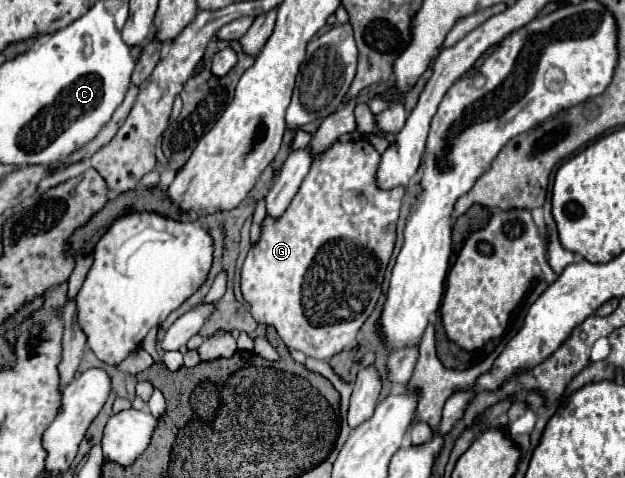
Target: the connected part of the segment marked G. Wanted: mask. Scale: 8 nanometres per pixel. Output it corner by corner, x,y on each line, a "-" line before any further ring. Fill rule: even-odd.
359,139
359,141
347,141
347,143
335,143
331,145
319,159
313,161
307,177
303,179
301,183
301,189
299,193
295,195
295,199
291,201
289,209
283,213
281,219
265,219
263,221
263,233
261,233
261,239
257,245
251,247
251,251
247,253
247,259
243,263
243,269
241,269
241,291
243,291
243,297
245,297
245,303
249,303
251,307
251,315
257,323
263,323
263,325
273,325
279,333
279,337
283,339
283,343
293,351
303,351
307,357
313,357
313,359
331,359
333,355
341,353
345,347
349,347
353,341
355,341
355,335
359,331
359,327
365,323
365,319
371,315
371,311
375,309
377,305
377,299
381,295
381,283
383,283
383,275
385,275
385,269
387,269
387,263
389,263
389,257
393,253
393,245
395,245
395,225
397,225
397,217
399,217
399,209
401,209
401,201
403,201
403,195
405,195
405,189
403,187
397,187
397,189
391,189
391,191
381,191
377,189
375,185
375,173
377,173
377,165
379,165
379,153
377,149
367,141
367,139
-
349,189
359,189
359,193
363,193
365,197
365,207
355,213
355,215
349,215
345,213
345,209
341,207
341,197
343,193
347,193

